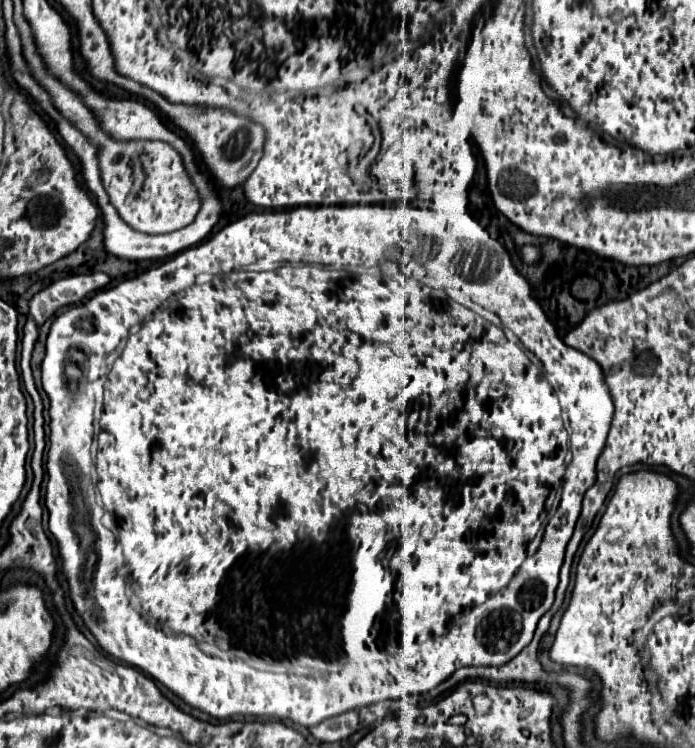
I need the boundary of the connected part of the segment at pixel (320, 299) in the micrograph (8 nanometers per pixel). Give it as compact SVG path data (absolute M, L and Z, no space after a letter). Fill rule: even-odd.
M466 192L466 196L464 196L464 200L462 200L462 220L464 220L464 222L462 222L462 220L458 220L458 222L460 222L460 224L464 224L464 226L462 226L462 228L464 228L464 230L466 230L466 232L458 232L458 234L454 234L454 236L450 236L450 224L452 224L452 218L448 218L448 216L444 216L444 218L440 218L440 222L438 222L438 226L436 226L436 228L434 228L434 232L432 232L432 238L436 238L436 240L438 240L438 248L440 248L440 246L442 246L442 244L446 244L446 288L444 288L444 276L430 276L430 270L420 270L420 268L426 268L426 266L424 266L424 252L420 252L420 254L414 254L414 258L410 258L410 260L402 260L402 266L398 266L398 274L396 274L396 278L386 278L386 276L382 276L382 278L384 278L384 280L380 280L380 282L378 282L378 276L374 276L374 272L372 272L372 270L370 270L370 268L372 268L372 266L370 266L370 264L366 264L366 268L368 268L368 272L370 272L370 274L360 274L360 276L358 276L358 274L354 274L354 272L350 272L350 270L348 270L348 268L344 268L344 266L348 266L348 264L350 264L350 266L352 266L352 264L362 264L362 262L364 262L364 260L366 260L366 262L372 262L372 264L374 264L374 254L386 254L386 248L390 248L390 246L392 246L392 244L388 244L388 238L378 238L378 236L382 236L382 234L386 234L386 210L392 210L392 208L386 208L386 206L378 206L378 204L376 204L376 206L316 206L316 208L314 208L314 206L310 206L310 208L292 208L292 210L270 210L270 212L252 212L252 214L246 214L246 215L245 215L245 216L244 216L244 218L240 218L240 220L236 220L236 222L230 222L230 224L226 224L226 226L224 226L224 228L222 228L222 230L220 230L220 232L216 232L216 234L214 234L214 236L212 236L212 238L208 238L208 240L204 240L204 242L200 242L200 244L196 244L196 246L192 246L192 248L186 248L186 250L182 250L182 252L180 252L180 254L176 254L176 256L174 256L174 258L172 258L172 260L168 260L168 262L164 262L164 264L162 264L162 266L158 266L158 268L150 268L150 269L148 269L148 270L145 270L145 271L143 271L143 272L142 272L142 273L140 273L140 276L138 276L138 278L132 278L132 280L126 280L126 282L122 282L122 284L118 284L118 286L114 286L114 288L108 288L108 290L100 290L100 292L96 292L96 294L94 294L94 296L92 296L92 298L90 298L90 300L86 300L86 302L84 302L84 304L78 304L78 306L70 306L70 308L68 308L68 310L66 310L66 312L62 312L62 314L60 314L60 316L58 316L58 318L56 318L56 320L54 320L54 324L52 324L52 328L50 328L50 334L48 334L48 340L46 340L46 358L44 358L44 360L43 360L43 362L42 362L42 386L44 386L44 391L45 391L45 392L46 392L46 393L47 393L47 395L48 395L48 397L49 397L49 401L50 401L50 408L49 408L49 417L50 417L50 419L51 419L51 421L50 421L50 430L51 430L51 432L50 432L50 436L49 436L49 441L50 441L50 452L48 452L48 464L46 464L46 470L64 470L64 476L48 476L48 484L46 484L46 508L48 508L48 512L50 512L50 520L48 520L48 528L50 528L50 532L52 532L52 536L54 536L54 540L56 540L56 546L58 546L58 554L60 554L60 552L62 552L62 550L64 550L64 552L66 552L66 558L62 558L62 572L64 572L64 576L66 576L66 582L68 582L68 592L70 592L70 598L72 598L72 604L74 604L74 610L76 610L76 612L78 612L78 616L80 616L80 618L82 618L82 622L84 622L84 626L86 626L86 628L88 628L88 630L90 630L90 634L92 634L92 636L94 636L94 638L96 638L96 642L98 642L98 644L100 644L100 648L102 648L102 650L104 650L104 652L106 652L106 654L108 654L108 656L112 656L112 658L116 658L116 660L120 660L120 662L124 662L124 664L130 664L130 666L134 666L134 668L138 668L138 670L140 670L140 672L144 672L144 674L148 674L148 676L150 676L150 678L154 678L154 680L156 680L156 682L160 682L160 684L164 684L164 686L166 686L166 688L168 688L168 690L170 690L170 692L174 692L174 694L176 694L176 696L178 696L178 698L180 698L180 700L184 700L184 702L186 702L186 704L188 704L188 706L192 706L192 708L196 708L196 710L200 710L200 712L206 712L206 714L208 714L208 716L212 716L212 718L218 718L218 720L224 720L224 718L234 718L234 716L254 716L254 718L272 718L272 720L288 720L288 722L296 722L296 724L302 724L302 726L308 726L308 728L310 728L310 726L316 726L316 724L320 724L320 722L322 722L322 720L326 720L326 718L330 718L330 716L334 716L334 714L340 714L340 712L346 712L346 710L352 710L352 708L358 708L358 706L368 706L368 704L376 704L376 702L382 702L382 700L398 700L398 698L404 698L404 696L410 696L410 694L424 694L424 692L430 692L430 690L432 690L432 688L436 688L436 686L438 686L438 684L442 684L442 682L444 682L444 680L446 680L446 678L448 678L448 676L450 676L450 674L452 674L452 672L456 672L456 670L458 670L458 668L464 668L464 666L502 666L502 664L506 664L506 662L510 662L510 660L512 660L512 658L514 658L514 656L518 656L518 654L520 654L520 652L522 652L522 648L526 648L526 646L528 646L528 644L530 644L530 642L532 642L532 634L534 634L534 630L536 630L536 624L538 624L538 620L540 620L540 618L542 618L542 616L544 616L544 614L546 614L546 612L548 612L548 610L550 610L550 608L552 608L552 604L554 604L554 592L556 592L556 586L558 586L558 572L560 572L560 566L562 566L562 562L564 562L564 550L566 550L566 544L568 544L568 540L570 540L570 538L572 538L572 532L574 532L574 524L576 524L576 520L578 520L578 516L580 516L580 506L582 506L582 498L584 498L584 494L586 494L586 490L588 490L588 488L590 488L590 486L594 486L594 480L596 480L596 462L598 462L598 458L600 458L600 454L602 454L602 450L604 450L604 446L606 446L606 436L608 436L608 430L610 430L610 424L612 424L612 418L614 418L614 400L612 400L612 394L610 394L610 390L608 390L608 388L606 388L606 386L608 386L608 384L606 384L606 378L604 378L604 374L602 374L602 368L600 368L600 364L598 364L598 362L596 362L596 360L592 360L592 358L590 358L590 356L586 356L586 354L584 354L584 352L580 352L580 350L576 350L576 348L572 348L572 346L568 346L568 344L564 344L564 340L562 340L562 338L560 338L560 336L558 336L558 332L556 332L556 326L554 326L554 324L552 324L552 322L550 322L550 318L548 318L548 316L546 316L546 314L544 314L544 310L542 310L542 308L540 308L540 304L538 304L538 302L536 302L536 300L534 300L534 298L532 298L532 296L530 296L530 284L528 284L528 282L526 282L526 278L524 278L524 276L522 276L522 274L520 274L520 272L518 272L518 270L516 270L516 268L514 268L514 264L512 264L512 260L510 260L510 254L508 254L508 252L502 252L502 268L498 268L498 276L490 276L490 234L488 234L488 232L486 232L486 230L484 230L484 228L482 228L482 226L480 226L480 224L478 224L478 222L476 222L476 220L474 220L474 218L472 218L472 216L470 216L470 212L468 212L468 210L470 210L470 208L466 208L466 206L470 206L470 202L466 202L466 198L468 198L468 192ZM454 258L466 258L466 262L468 262L468 264L466 264L466 266L470 266L470 270L474 270L474 274L472 274L472 272L470 272L470 274L468 274L468 276L466 276L466 278L464 278L464 280L476 280L476 282L462 282L462 266L454 266ZM462 300L470 300L470 302L474 302L474 304L478 304L478 306L482 306L482 308L486 308L486 310L490 310L490 312L494 312L494 314L498 314L498 318L500 318L500 320L502 320L502 326L506 326L506 328L510 328L510 330L512 330L512 332L514 332L514 334L516 334L516 336L518 336L518 338L520 338L520 342L522 342L522 344L524 344L524 346L526 346L526 348L528 348L528 350L532 350L532 352L534 352L534 354L536 354L536 356L538 356L538 358L540 358L540 360L542 360L542 364L544 364L544 368L546 368L546 372L548 372L548 374L550 374L550 380L552 380L552 386L554 386L554 390L556 390L556 392L558 392L558 398L560 398L560 404L558 404L558 398L556 398L556 394L554 394L554 390L552 390L552 386L550 386L550 384L548 384L548 380L546 380L546 378L544 378L544 374L542 374L542 370L540 370L540 368L538 368L538 366L536 366L536 364L534 364L534 362L530 362L530 358L528 358L528 356L526 356L526 352L524 352L524 350L522 350L522 346L520 346L520 342L518 342L518 340L514 340L514 338L512 338L512 340L508 340L508 336L506 336L506 334L504 334L504 330L502 330L502 328L498 328L498 326L496 326L496 324L492 324L492 322L488 322L488 320L486 320L486 318L482 318L482 316L480 316L480 314L476 314L476 312L474 312L474 310L470 310L470 308L466 308L466 306L464 306L464 304L460 304L460 302L462 302ZM70 354L72 354L72 362L70 362L70 364L66 364L66 361L67 361L67 359L68 359L68 356L70 356ZM97 386L98 386L98 387L100 387L100 386L104 386L104 393L103 393L103 401L97 401L97 402L96 402L96 403L95 403L95 396L94 396L94 391L98 391L98 389L97 389ZM408 390L410 390L410 392L412 392L412 394L414 394L414 398L420 398L420 404L416 404L416 400L412 400L412 398L400 398L400 394L404 394L404 392L408 392ZM564 426L566 426L566 430L568 430L568 434L570 434L570 442L572 442L572 462L570 462L570 464L568 464L568 468L566 468L566 464L565 464L565 458L566 458L566 452L568 452L568 446L566 446L566 442L568 442L568 434L566 434L566 430L564 430ZM260 640L270 640L270 642L272 642L272 652L274 652L274 654L272 654L272 656L276 656L276 658L274 658L274 657L272 657L272 656L270 656L270 655L267 655L267 654L264 654L264 648L266 648L266 646L262 646L262 642L260 642ZM200 645L201 645L201 646L203 646L203 647L207 647L207 648L208 648L208 646L209 646L209 648L210 648L210 647L212 647L212 649L213 649L213 646L214 646L214 645L215 645L215 654L212 654L212 652L210 652L210 654L208 654L208 652L204 652L204 650L202 650L202 648L200 648Z

